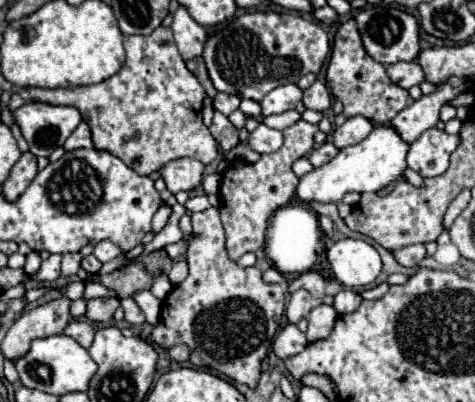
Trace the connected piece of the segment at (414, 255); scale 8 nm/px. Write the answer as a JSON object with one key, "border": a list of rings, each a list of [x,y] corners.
{"border":[[[421,243],[419,245],[407,245],[399,251],[395,251],[393,257],[403,267],[417,267],[421,263],[421,259],[425,257],[425,245],[421,245]]]}

